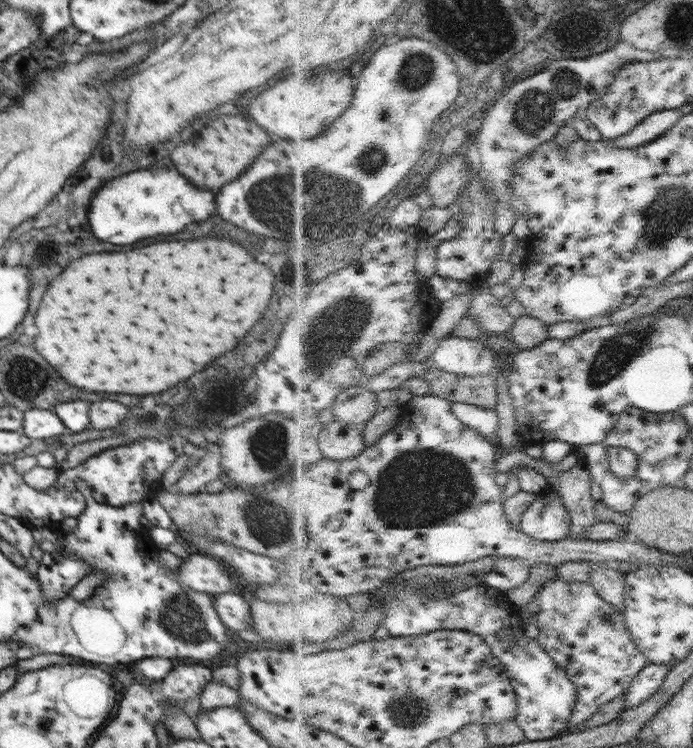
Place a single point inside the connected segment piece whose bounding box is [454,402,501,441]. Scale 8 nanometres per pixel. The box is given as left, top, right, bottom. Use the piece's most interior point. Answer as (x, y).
(488, 421)

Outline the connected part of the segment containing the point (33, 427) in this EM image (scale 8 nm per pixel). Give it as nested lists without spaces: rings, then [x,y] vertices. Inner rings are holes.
[[[26,410],[23,414],[24,426],[22,433],[28,438],[50,438],[50,436],[58,436],[68,433],[68,430],[54,412],[50,410]]]

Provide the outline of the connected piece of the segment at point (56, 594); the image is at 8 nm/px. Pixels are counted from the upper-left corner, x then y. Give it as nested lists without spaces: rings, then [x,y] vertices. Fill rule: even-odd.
[[[53,552],[42,555],[36,576],[45,600],[55,604],[66,597],[72,587],[90,575],[91,571],[92,566],[80,556]]]

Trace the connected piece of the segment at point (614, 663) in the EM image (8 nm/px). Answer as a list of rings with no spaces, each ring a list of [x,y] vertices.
[[[558,575],[557,578],[544,585],[537,603],[541,607],[541,611],[536,615],[536,624],[541,630],[538,642],[543,645],[550,656],[556,659],[556,662],[569,671],[570,678],[578,686],[580,699],[569,727],[569,731],[578,732],[581,726],[598,714],[604,705],[621,697],[622,694],[628,693],[633,682],[649,666],[650,662],[634,643],[625,612],[618,611],[602,598],[592,580],[576,583],[564,581]]]

